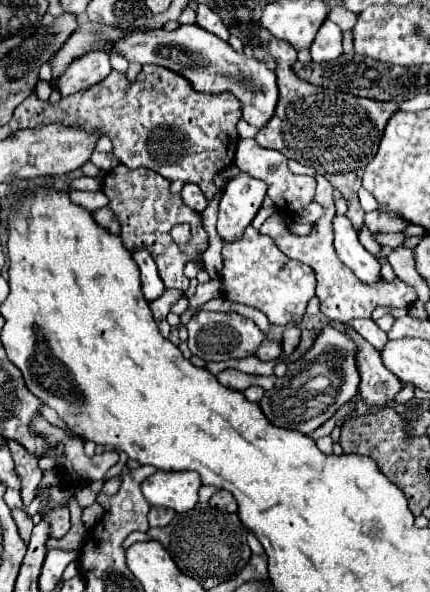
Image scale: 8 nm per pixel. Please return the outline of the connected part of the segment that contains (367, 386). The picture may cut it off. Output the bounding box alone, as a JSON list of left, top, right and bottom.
[345,329,403,407]

